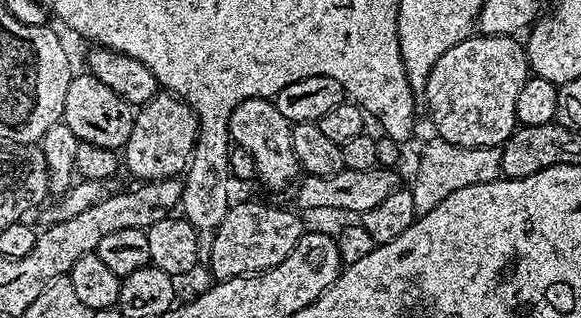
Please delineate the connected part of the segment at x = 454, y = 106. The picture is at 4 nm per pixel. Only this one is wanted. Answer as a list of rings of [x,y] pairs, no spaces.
[[[471,34],[470,38],[452,45],[436,65],[432,65],[432,73],[426,79],[424,98],[430,106],[430,119],[434,122],[436,135],[452,145],[480,147],[498,146],[506,142],[506,138],[516,130],[516,97],[520,94],[520,85],[528,78],[526,49],[512,35]]]

